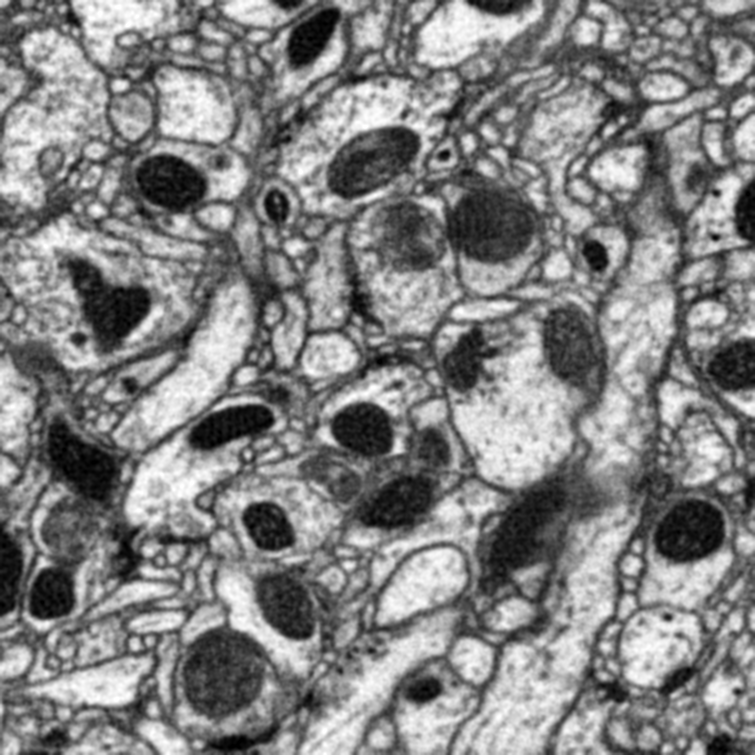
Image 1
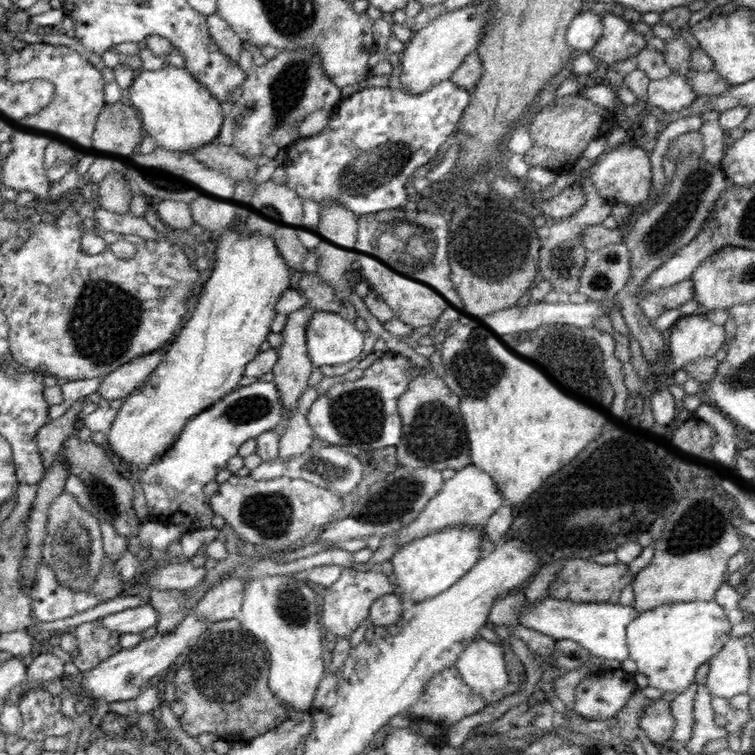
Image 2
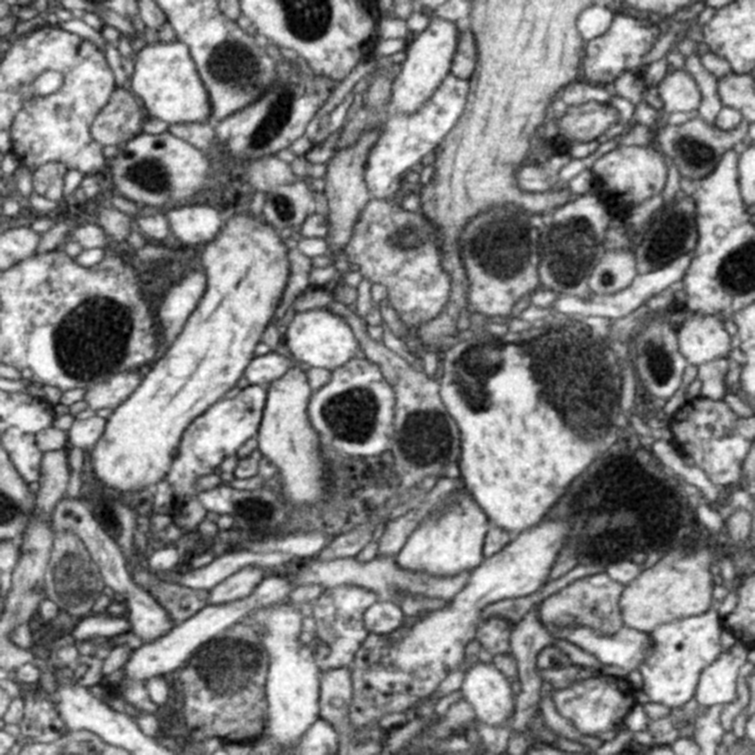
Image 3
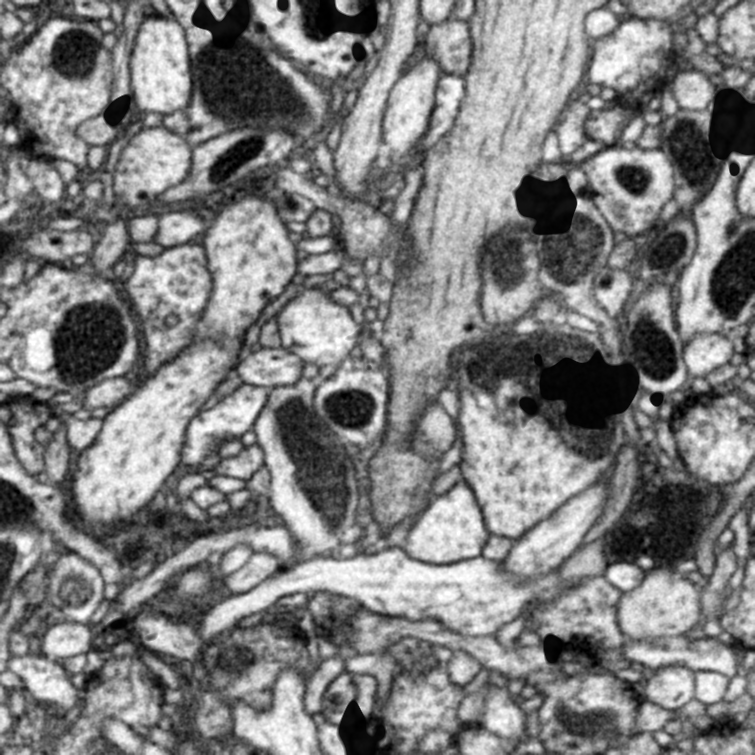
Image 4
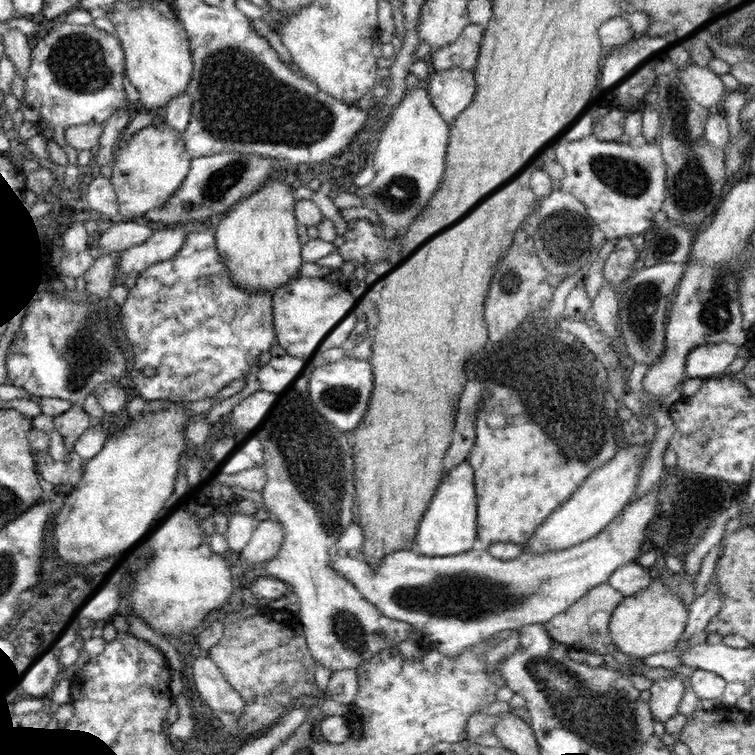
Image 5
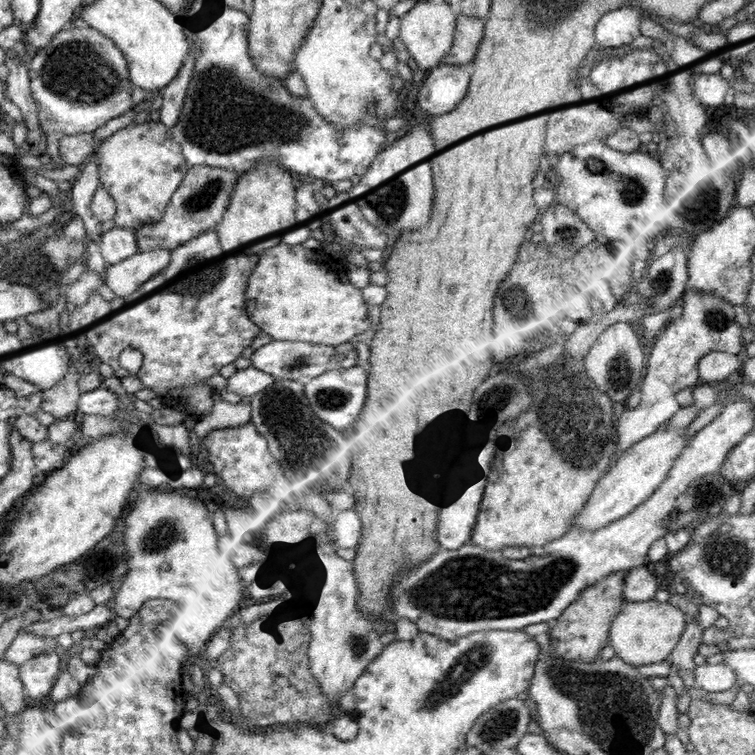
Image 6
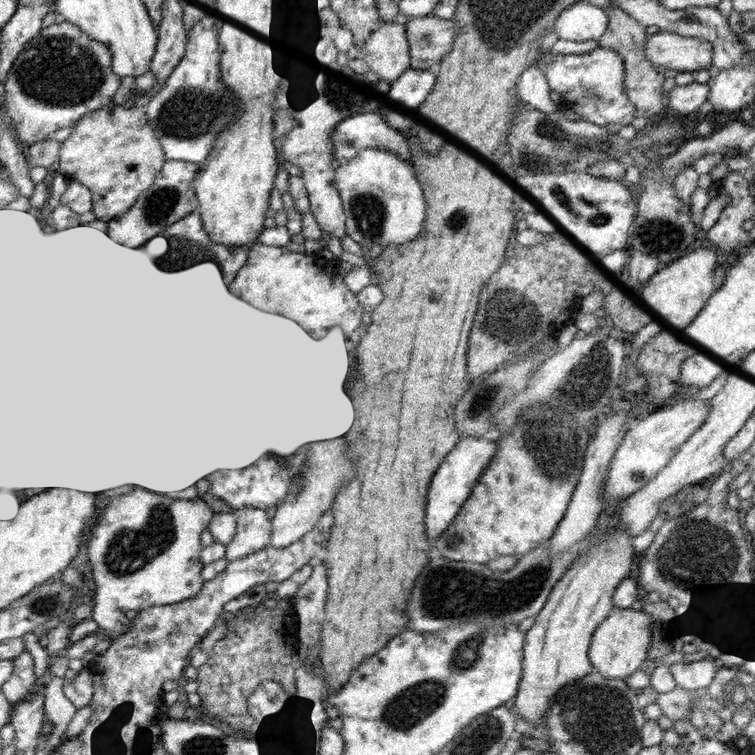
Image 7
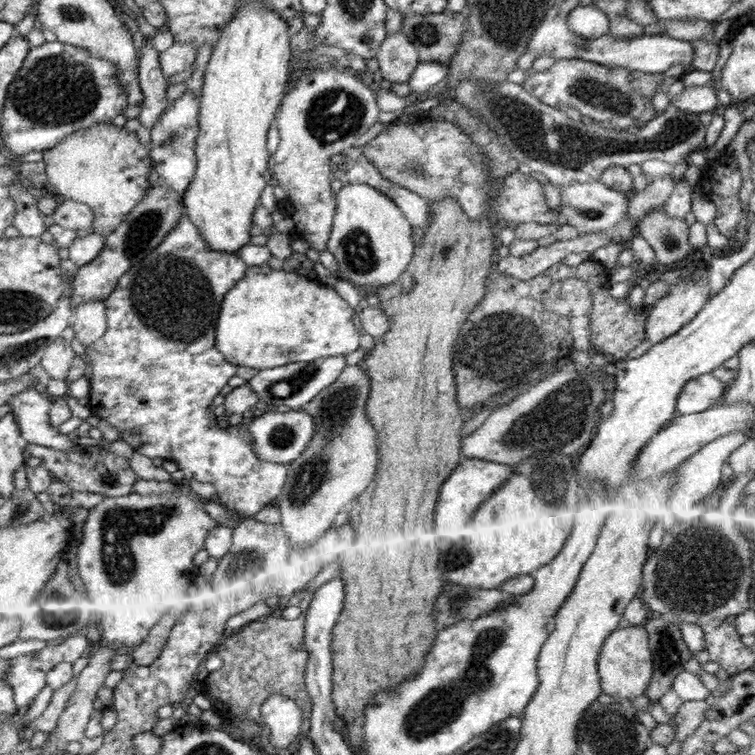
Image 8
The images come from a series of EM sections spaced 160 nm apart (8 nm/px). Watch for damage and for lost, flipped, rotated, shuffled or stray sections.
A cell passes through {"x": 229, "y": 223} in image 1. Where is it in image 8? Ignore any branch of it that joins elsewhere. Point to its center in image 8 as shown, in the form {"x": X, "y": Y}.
{"x": 89, "y": 321}

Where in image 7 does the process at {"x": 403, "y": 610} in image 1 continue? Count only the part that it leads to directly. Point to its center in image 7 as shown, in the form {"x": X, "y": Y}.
{"x": 450, "y": 489}

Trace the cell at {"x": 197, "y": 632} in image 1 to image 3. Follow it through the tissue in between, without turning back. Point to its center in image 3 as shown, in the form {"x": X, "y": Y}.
{"x": 241, "y": 585}

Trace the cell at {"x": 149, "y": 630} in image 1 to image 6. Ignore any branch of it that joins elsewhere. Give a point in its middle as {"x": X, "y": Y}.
{"x": 26, "y": 647}

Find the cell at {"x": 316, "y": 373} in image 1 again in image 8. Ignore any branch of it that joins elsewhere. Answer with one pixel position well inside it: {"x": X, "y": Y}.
{"x": 270, "y": 319}

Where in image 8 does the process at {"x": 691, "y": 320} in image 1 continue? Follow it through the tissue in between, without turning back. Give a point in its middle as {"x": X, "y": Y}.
{"x": 700, "y": 394}

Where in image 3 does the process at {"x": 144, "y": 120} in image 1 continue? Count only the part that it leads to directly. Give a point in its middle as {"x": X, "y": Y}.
{"x": 121, "y": 121}

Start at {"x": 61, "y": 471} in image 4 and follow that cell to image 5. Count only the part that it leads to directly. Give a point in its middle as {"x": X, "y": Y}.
{"x": 71, "y": 425}

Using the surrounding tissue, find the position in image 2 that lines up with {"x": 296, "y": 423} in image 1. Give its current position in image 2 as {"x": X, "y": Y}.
{"x": 300, "y": 416}

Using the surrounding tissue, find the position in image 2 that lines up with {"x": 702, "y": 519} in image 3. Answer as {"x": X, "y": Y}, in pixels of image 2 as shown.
{"x": 710, "y": 503}

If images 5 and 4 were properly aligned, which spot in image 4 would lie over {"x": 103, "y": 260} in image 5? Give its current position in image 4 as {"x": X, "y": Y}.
{"x": 99, "y": 255}

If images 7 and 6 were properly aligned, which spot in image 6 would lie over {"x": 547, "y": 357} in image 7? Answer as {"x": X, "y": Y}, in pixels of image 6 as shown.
{"x": 569, "y": 357}

